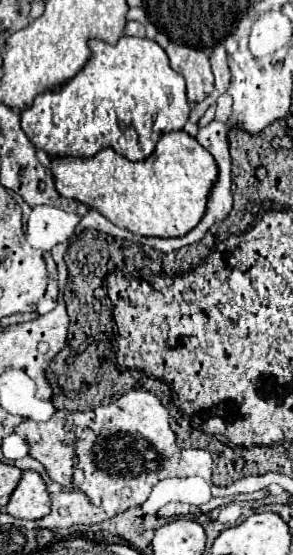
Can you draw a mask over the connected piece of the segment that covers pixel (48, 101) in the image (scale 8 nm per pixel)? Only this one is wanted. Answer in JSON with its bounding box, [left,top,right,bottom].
[20,37,190,161]

